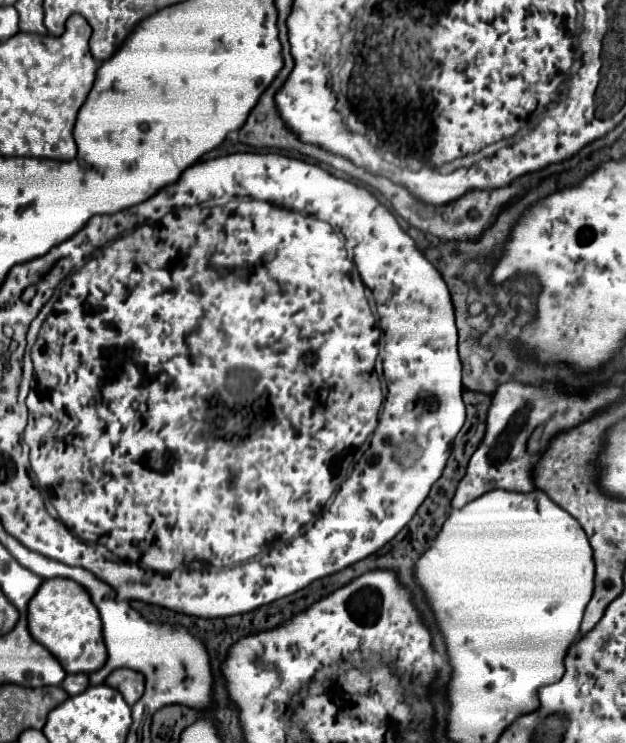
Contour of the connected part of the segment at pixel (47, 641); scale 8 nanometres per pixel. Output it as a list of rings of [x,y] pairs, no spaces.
[[[70,578],[44,580],[28,604],[28,630],[36,642],[42,642],[68,674],[90,674],[104,666],[106,646],[102,640],[102,622],[88,590]]]

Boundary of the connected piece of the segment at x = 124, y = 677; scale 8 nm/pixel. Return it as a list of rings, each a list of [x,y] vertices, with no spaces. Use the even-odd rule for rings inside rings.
[[[118,668],[106,678],[108,686],[114,686],[124,698],[128,706],[134,706],[142,694],[144,694],[144,676],[140,672],[128,670],[128,668]]]

